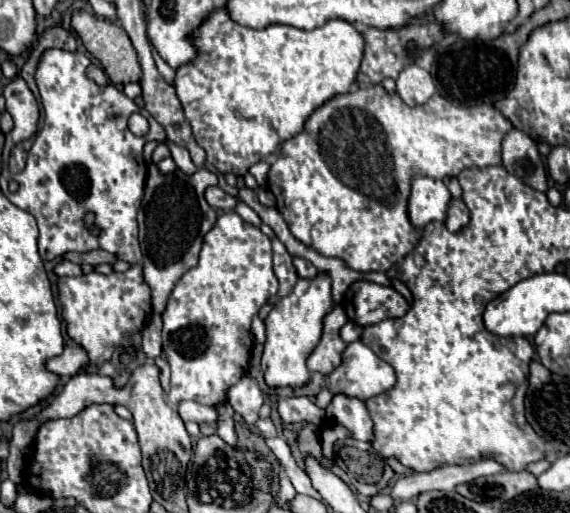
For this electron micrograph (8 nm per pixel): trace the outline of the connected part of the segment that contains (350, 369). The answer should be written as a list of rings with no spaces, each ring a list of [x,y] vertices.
[[[360,340],[346,346],[342,364],[328,376],[332,394],[348,394],[360,400],[368,400],[394,386],[394,368],[380,360]]]

